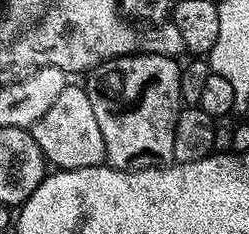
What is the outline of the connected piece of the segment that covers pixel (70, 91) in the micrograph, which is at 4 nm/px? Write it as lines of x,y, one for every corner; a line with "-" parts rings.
76,83
66,85
59,99
47,107
43,119
31,126
31,132
46,162
58,170
95,167
105,161
103,134
99,132
99,122
95,120
95,110
91,108
89,90
82,86
80,89

